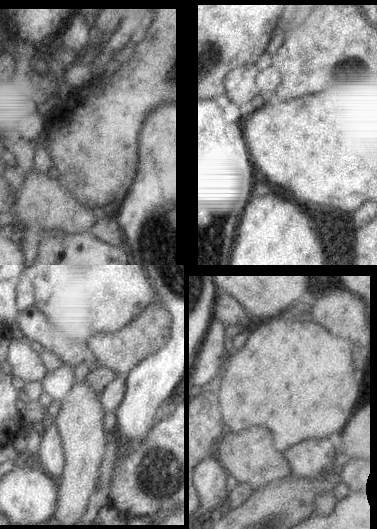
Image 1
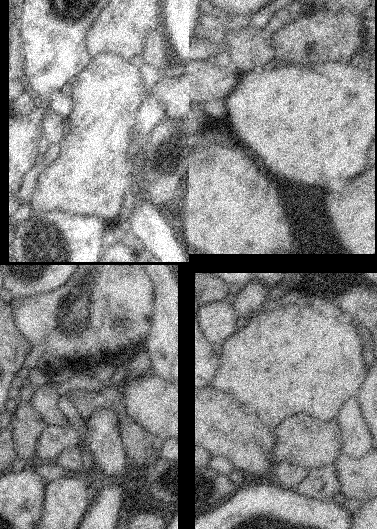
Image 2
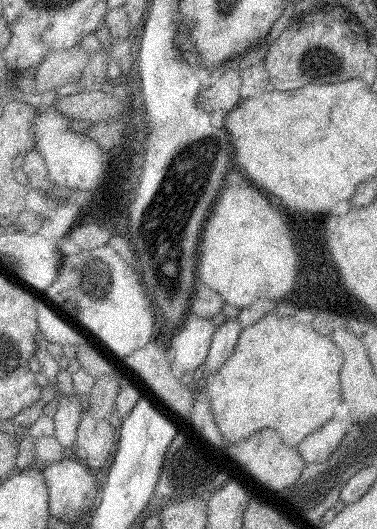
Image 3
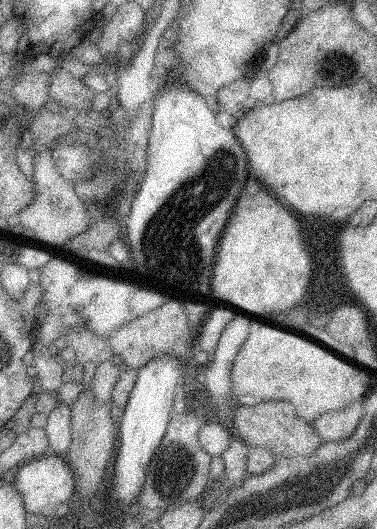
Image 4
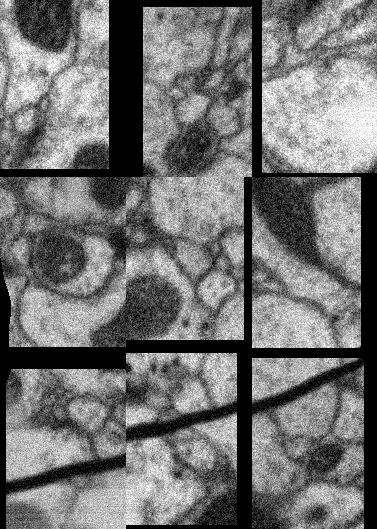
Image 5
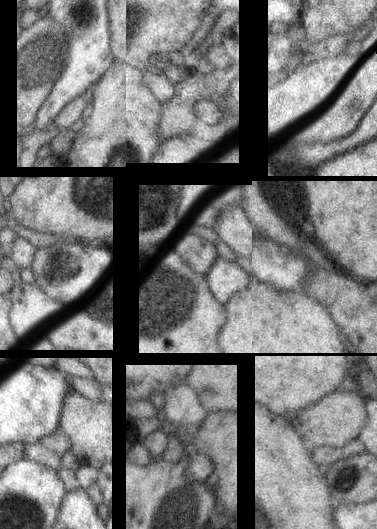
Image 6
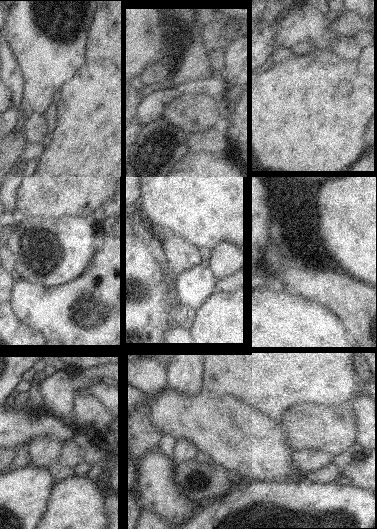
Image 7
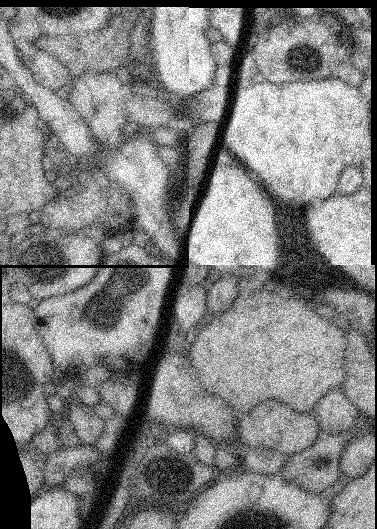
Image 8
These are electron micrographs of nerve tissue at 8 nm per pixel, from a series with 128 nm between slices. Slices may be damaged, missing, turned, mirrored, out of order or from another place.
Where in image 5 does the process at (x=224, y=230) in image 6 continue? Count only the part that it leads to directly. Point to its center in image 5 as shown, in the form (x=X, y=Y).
(x=239, y=245)

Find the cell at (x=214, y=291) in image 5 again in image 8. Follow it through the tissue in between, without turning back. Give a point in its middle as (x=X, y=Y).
(x=189, y=305)

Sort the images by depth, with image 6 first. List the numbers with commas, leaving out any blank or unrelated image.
6, 5, 7, 2, 8, 3, 4, 1

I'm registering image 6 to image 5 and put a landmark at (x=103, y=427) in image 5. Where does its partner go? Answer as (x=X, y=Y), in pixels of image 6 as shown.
(x=63, y=383)

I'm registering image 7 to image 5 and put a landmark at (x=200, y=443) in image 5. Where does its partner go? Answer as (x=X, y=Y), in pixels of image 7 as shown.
(x=214, y=464)

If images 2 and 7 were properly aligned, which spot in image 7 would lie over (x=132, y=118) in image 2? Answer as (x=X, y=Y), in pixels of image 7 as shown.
(x=115, y=124)

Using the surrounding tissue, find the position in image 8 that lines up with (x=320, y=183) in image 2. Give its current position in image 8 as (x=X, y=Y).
(x=299, y=195)

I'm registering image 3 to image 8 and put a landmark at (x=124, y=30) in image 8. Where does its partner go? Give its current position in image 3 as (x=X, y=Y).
(x=119, y=29)

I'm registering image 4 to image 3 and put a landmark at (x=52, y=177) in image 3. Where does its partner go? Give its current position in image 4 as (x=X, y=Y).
(x=58, y=173)

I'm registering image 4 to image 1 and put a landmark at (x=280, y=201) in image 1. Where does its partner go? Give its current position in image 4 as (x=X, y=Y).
(x=274, y=208)

